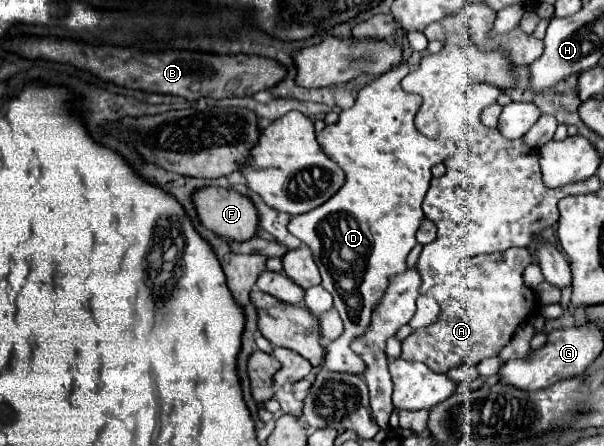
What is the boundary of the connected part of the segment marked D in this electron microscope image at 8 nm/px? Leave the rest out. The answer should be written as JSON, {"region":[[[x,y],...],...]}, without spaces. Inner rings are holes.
{"region":[[[401,64],[399,68],[379,76],[377,80],[361,88],[357,94],[355,106],[349,110],[343,110],[339,114],[337,124],[327,126],[323,132],[317,134],[321,148],[345,170],[347,178],[341,190],[333,198],[329,198],[323,206],[307,214],[293,216],[289,222],[289,232],[311,248],[323,278],[321,286],[331,292],[333,306],[337,308],[345,324],[343,334],[325,346],[327,348],[325,368],[329,372],[349,372],[349,374],[363,376],[365,362],[349,348],[349,342],[353,342],[359,336],[359,332],[365,332],[369,328],[373,308],[381,302],[381,296],[385,294],[389,280],[407,270],[407,256],[417,244],[415,234],[421,222],[425,220],[421,202],[433,178],[431,168],[455,154],[455,150],[447,142],[431,140],[417,132],[413,120],[421,106],[421,96],[409,94],[401,88],[401,80],[403,76],[407,76],[407,72],[409,68]]]}

